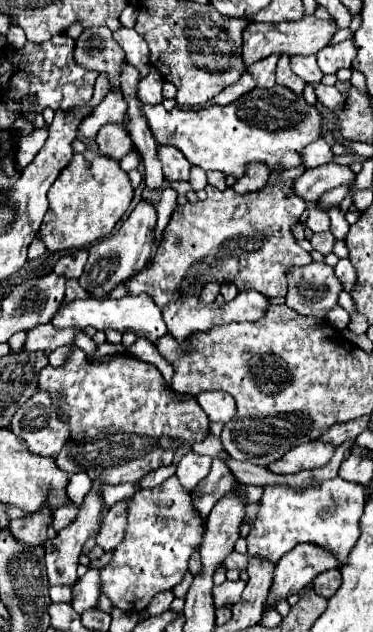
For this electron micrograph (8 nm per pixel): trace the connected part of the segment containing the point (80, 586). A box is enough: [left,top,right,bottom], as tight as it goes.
[71,568,100,614]

